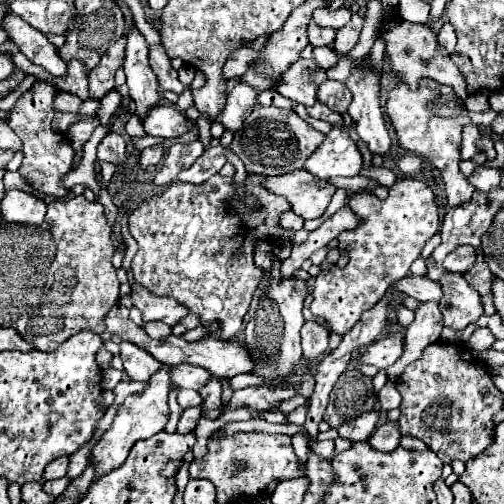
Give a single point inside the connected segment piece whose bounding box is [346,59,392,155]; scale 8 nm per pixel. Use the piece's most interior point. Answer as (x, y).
(365, 111)

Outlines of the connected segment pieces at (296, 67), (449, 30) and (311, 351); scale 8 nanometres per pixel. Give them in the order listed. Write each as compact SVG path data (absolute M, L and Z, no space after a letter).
M298 59L282 75L278 83L278 93L310 107L318 101L316 91L326 79L328 79L326 69L318 67L314 59Z
M444 23L444 25L442 25L442 29L440 29L440 33L438 33L438 41L440 41L440 45L446 47L448 53L454 51L454 45L456 45L456 31L454 31L454 27L452 27L450 23Z
M304 321L301 334L302 353L304 353L304 361L314 367L324 351L328 349L328 329L316 321Z

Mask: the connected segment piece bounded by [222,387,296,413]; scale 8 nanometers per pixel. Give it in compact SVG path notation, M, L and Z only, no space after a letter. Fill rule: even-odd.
M246 387L240 391L234 391L230 403L222 409L222 413L240 409L240 407L252 407L258 411L266 411L278 403L282 403L288 397L294 397L296 393L292 389L268 389L268 387Z

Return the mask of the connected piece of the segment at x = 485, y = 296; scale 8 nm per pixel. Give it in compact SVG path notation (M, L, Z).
M478 255L478 261L474 263L474 267L464 273L464 279L470 283L470 287L474 287L480 293L482 305L484 305L484 315L494 315L496 309L492 303L492 287L490 287L494 275L486 267L486 259L482 255Z

